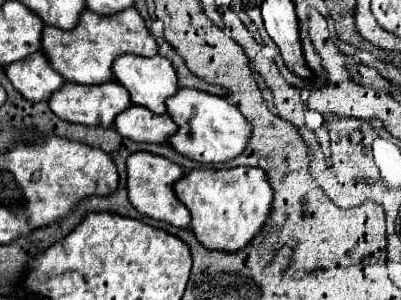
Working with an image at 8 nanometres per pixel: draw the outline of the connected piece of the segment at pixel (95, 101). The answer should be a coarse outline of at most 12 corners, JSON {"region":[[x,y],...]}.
{"region":[[65,81],[47,103],[57,117],[111,127],[131,105],[115,81]]}

